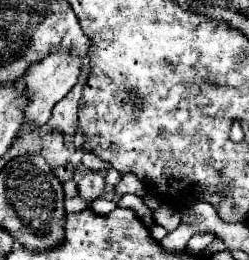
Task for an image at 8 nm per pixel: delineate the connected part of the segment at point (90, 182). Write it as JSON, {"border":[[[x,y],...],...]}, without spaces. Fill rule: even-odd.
{"border":[[[86,173],[80,181],[78,181],[78,191],[80,191],[80,197],[86,205],[90,205],[92,201],[96,201],[102,191],[104,191],[104,175],[102,173]]]}

